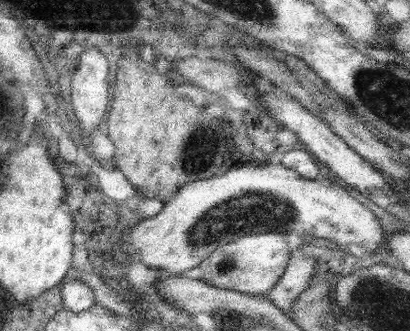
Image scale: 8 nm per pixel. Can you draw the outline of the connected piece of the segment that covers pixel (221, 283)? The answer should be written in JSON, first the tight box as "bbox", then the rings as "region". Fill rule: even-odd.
{"bbox":[198,232,287,298],"region":[[[265,232],[244,235],[238,240],[215,248],[198,266],[203,272],[200,278],[202,282],[207,282],[214,288],[233,290],[257,298],[276,284],[287,264],[286,236],[277,232]]]}

